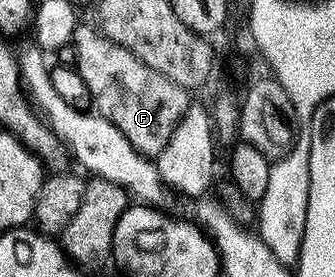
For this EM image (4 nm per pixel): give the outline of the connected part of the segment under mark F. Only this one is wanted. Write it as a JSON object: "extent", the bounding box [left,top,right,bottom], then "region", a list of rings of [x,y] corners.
{"extent":[73,26,191,157],"region":[[[93,26],[74,28],[73,66],[84,77],[93,110],[104,116],[141,155],[157,157],[173,135],[191,96],[180,85],[168,81],[156,69],[144,65],[124,45],[109,39]]]}

